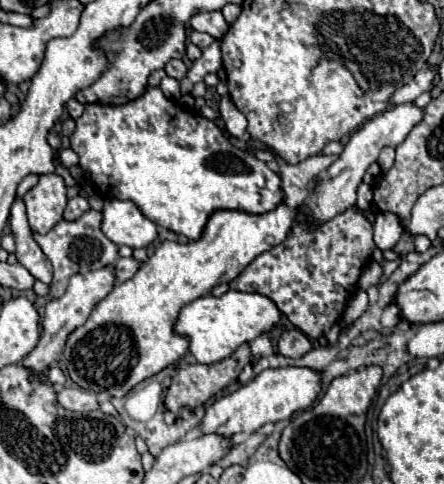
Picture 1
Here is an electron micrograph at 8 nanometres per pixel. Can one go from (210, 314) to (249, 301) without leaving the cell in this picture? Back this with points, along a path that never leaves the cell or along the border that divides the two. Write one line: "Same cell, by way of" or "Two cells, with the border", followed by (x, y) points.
Same cell, by way of (220, 316), (246, 317)

